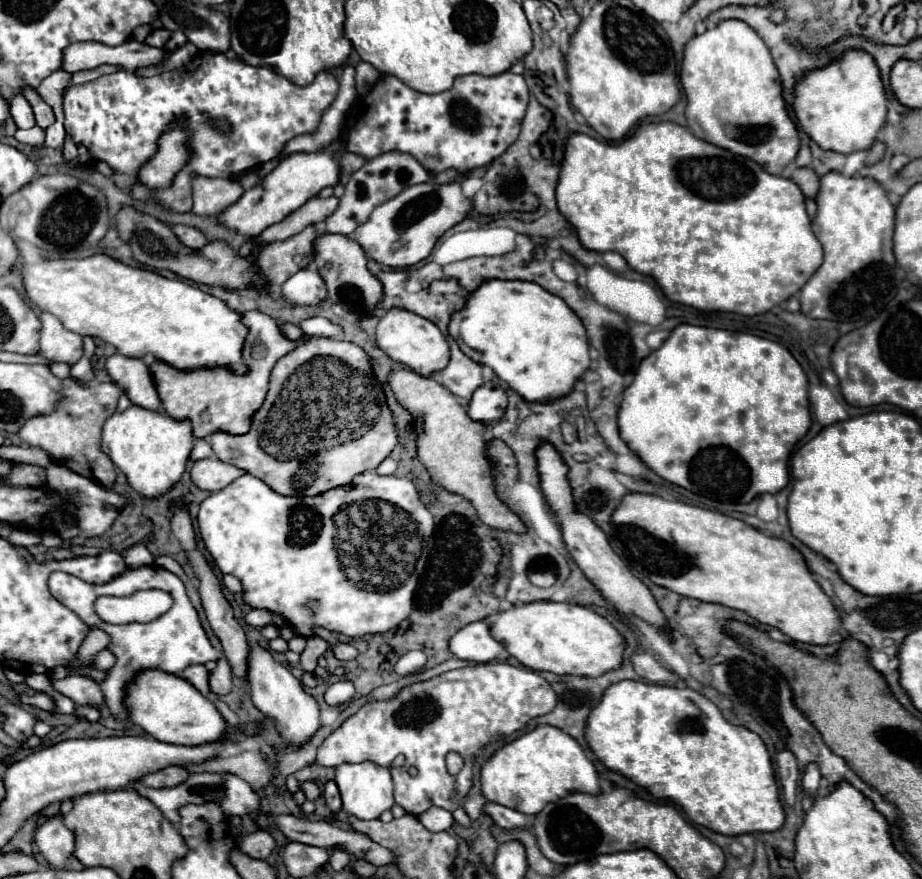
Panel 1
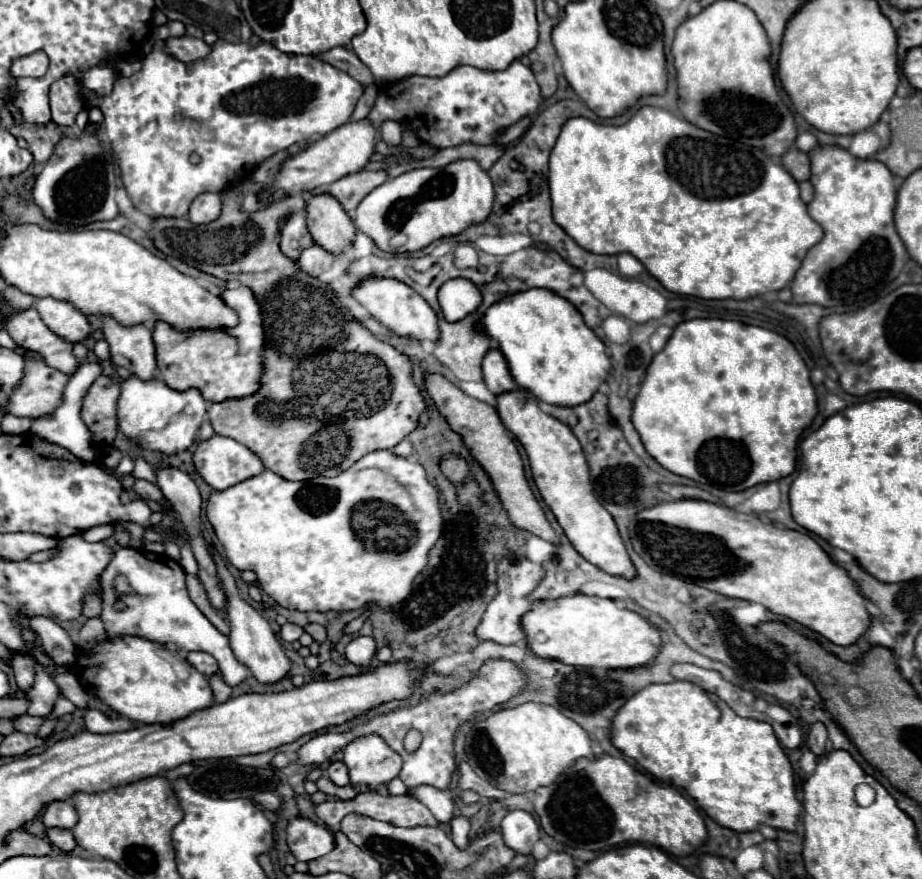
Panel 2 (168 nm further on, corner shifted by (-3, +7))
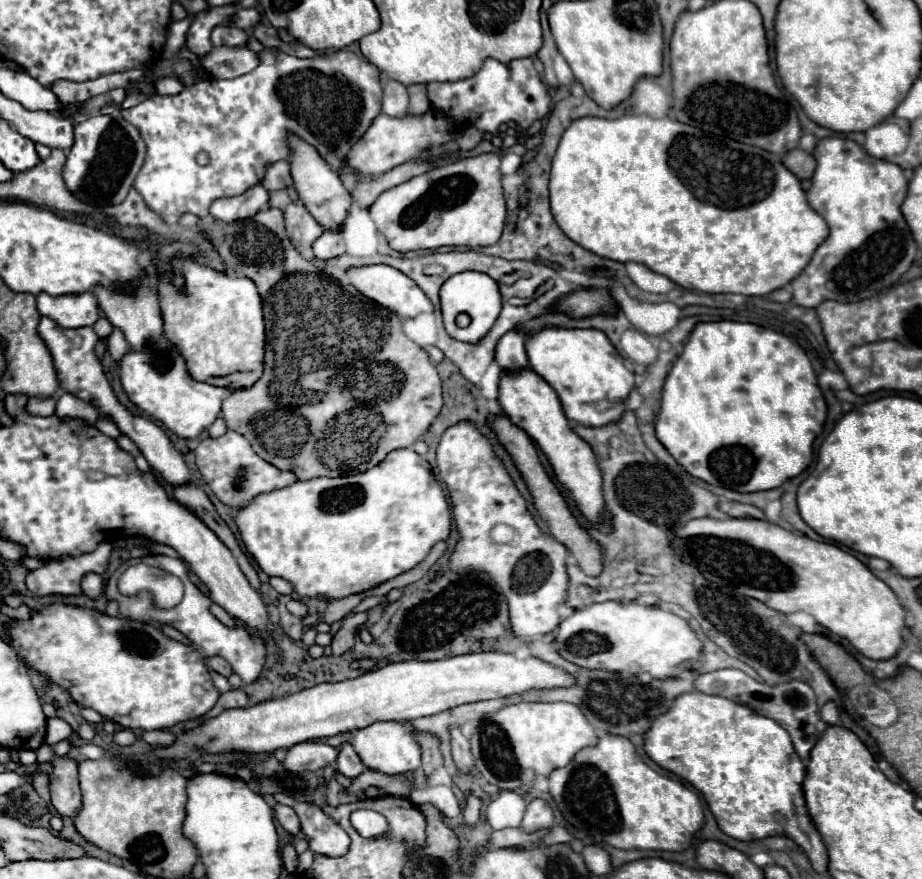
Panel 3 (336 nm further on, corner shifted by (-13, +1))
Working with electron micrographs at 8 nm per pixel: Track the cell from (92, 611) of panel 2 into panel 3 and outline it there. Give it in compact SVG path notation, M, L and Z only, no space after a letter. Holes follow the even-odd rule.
M86 574L82 578L82 590L90 600L98 600L102 594L102 578L98 574Z

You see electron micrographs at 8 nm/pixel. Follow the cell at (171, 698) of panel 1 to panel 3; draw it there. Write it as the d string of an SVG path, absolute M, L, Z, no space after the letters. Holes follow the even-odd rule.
M50 606L50 608L44 608L40 612L32 612L32 618L22 622L22 620L16 620L12 626L10 626L10 634L12 634L12 648L18 652L18 658L28 662L34 670L46 674L52 682L56 682L58 686L66 688L72 696L74 702L82 704L82 706L88 706L88 708L94 708L98 714L102 714L104 718L110 718L114 722L118 722L120 726L124 728L132 728L132 730L168 730L180 722L188 722L188 720L196 720L196 718L202 718L208 710L212 710L212 706L216 704L220 692L214 688L212 684L212 678L208 674L208 668L204 664L204 658L202 654L192 648L192 646L184 646L180 642L174 642L170 638L166 638L156 626L150 626L150 624L142 624L142 622L132 622L132 620L122 620L122 618L110 618L106 614L98 614L94 610L84 610L84 608L76 608L76 606Z

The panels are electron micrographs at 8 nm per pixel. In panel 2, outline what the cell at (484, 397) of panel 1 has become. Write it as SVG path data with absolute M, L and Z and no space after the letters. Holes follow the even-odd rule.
M490 348L490 352L484 356L482 374L492 394L502 394L516 388L516 382L510 376L510 368L506 364L506 358L502 356L502 352L498 352L498 348Z

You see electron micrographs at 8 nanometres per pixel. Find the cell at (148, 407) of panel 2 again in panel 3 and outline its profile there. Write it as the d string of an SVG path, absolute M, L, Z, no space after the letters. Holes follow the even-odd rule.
M162 336L156 344L146 346L142 352L128 352L120 362L120 380L128 398L146 416L166 426L178 438L194 440L202 430L210 428L220 416L220 404L230 394L224 388L208 386L188 378L184 370L184 358L176 354L176 348Z

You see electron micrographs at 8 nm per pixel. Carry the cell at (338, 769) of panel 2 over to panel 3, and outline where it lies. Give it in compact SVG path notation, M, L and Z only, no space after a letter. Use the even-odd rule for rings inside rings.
M346 742L340 746L340 754L336 760L336 770L348 778L356 778L364 772L364 764L360 762L358 754L354 752L354 748Z

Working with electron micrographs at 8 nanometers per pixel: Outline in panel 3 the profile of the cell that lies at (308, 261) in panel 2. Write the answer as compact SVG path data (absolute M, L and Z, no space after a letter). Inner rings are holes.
M324 230L324 234L312 244L312 254L318 260L330 260L336 258L340 254L344 254L344 240L340 232L328 232Z

